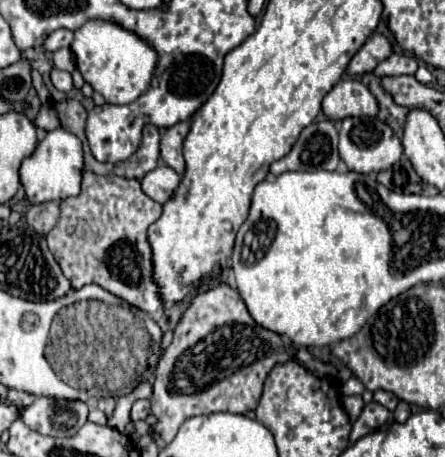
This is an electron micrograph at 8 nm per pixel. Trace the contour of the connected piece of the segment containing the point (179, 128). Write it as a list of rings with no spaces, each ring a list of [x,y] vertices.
[[[178,122],[170,128],[166,128],[166,132],[162,130],[162,134],[160,134],[160,158],[166,166],[174,168],[178,174],[184,174],[182,142],[184,142],[184,136],[188,134],[188,130],[190,130],[188,122]]]

